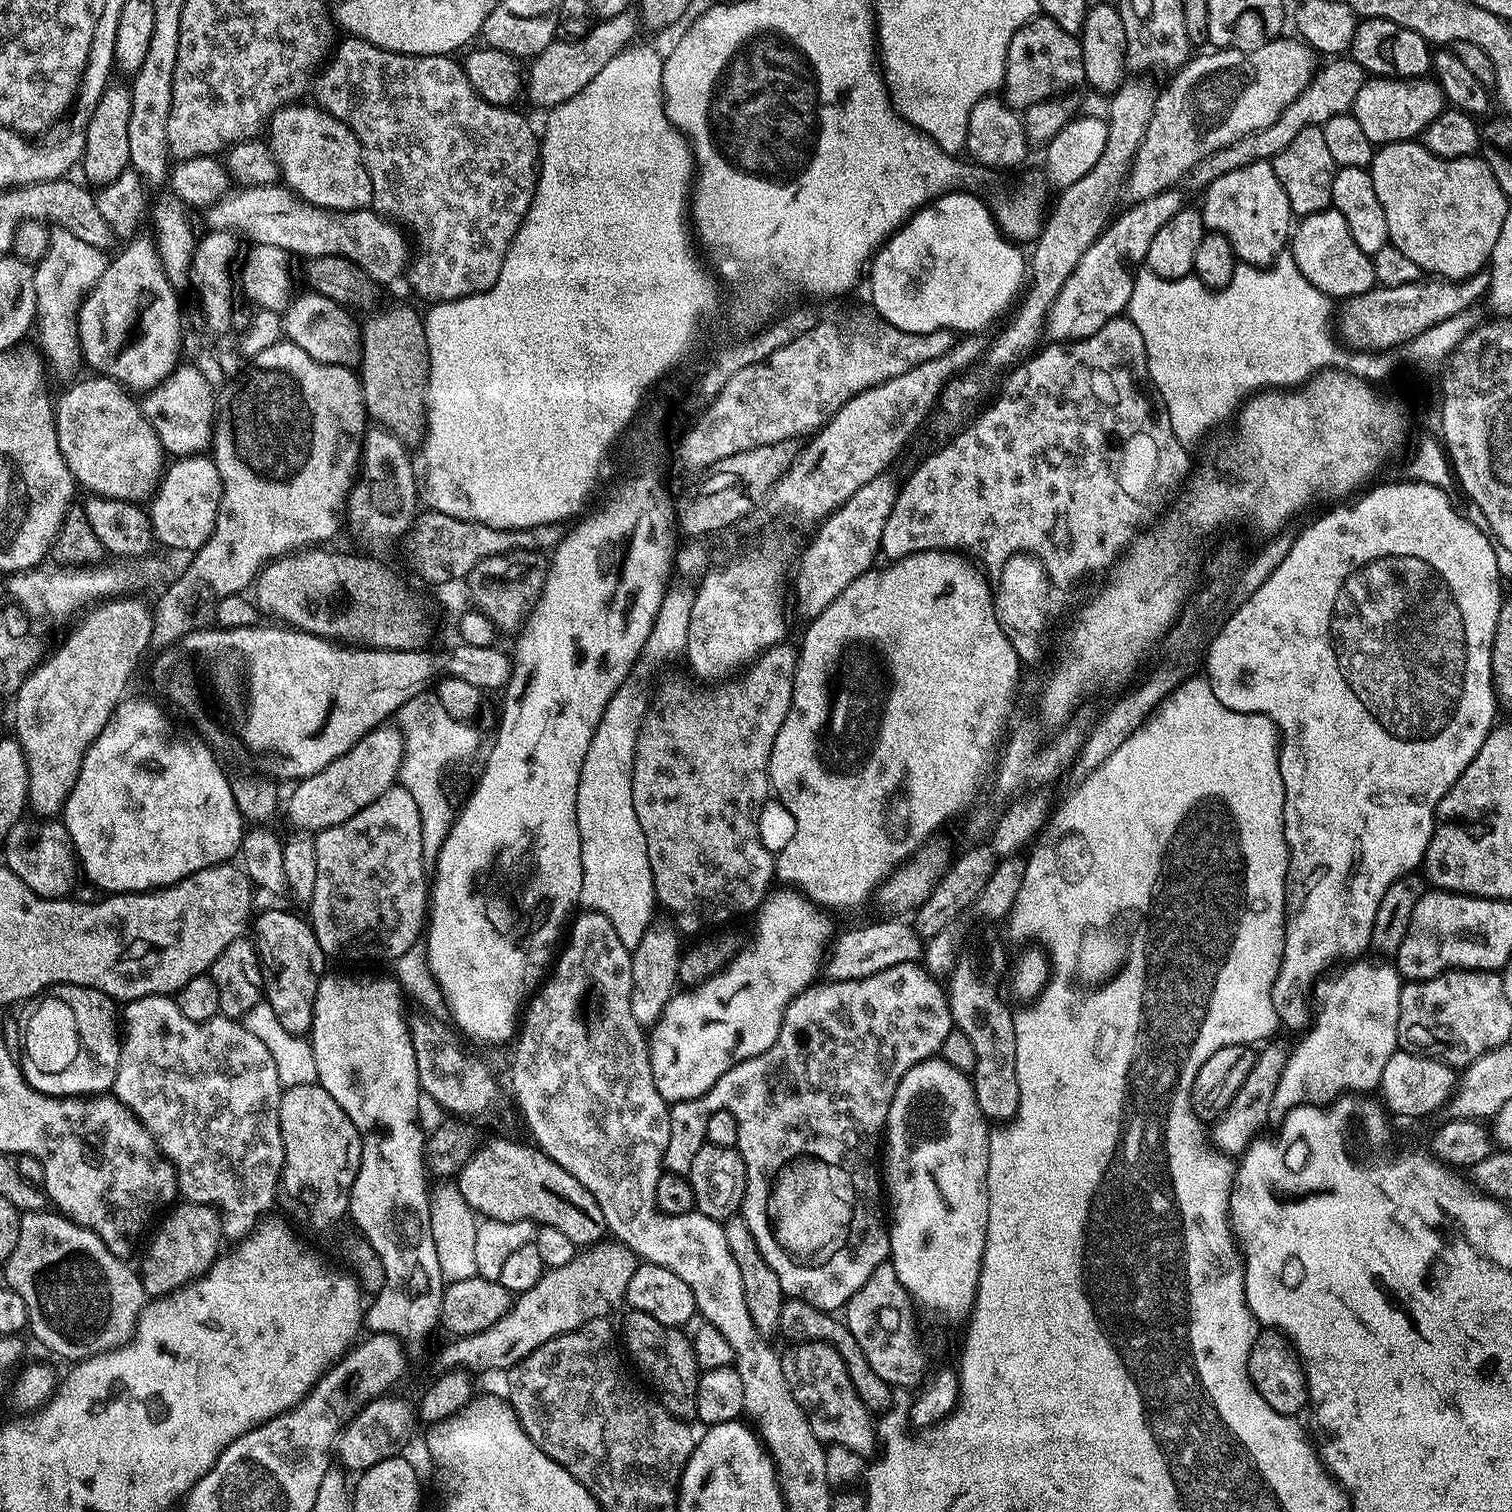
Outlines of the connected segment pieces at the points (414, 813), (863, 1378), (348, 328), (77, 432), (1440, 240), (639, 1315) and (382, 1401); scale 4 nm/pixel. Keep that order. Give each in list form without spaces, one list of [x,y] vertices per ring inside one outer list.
[[[401,786],[387,788],[381,796],[374,798],[370,806],[358,810],[354,818],[346,818],[338,826],[323,828],[321,832],[315,833],[316,857],[318,858],[318,878],[314,878],[314,898],[310,903],[310,923],[314,934],[318,938],[318,946],[322,946],[325,957],[349,956],[352,960],[388,960],[394,962],[406,950],[417,947],[419,938],[426,928],[426,917],[430,912],[430,876],[424,872],[422,864],[422,821],[418,814],[418,805],[411,798],[406,789]]]
[[[788,1298],[785,1299],[782,1306],[779,1335],[785,1336],[788,1342],[795,1340],[803,1342],[815,1340],[819,1334],[827,1343],[835,1346],[838,1350],[838,1354],[850,1374],[850,1382],[854,1382],[854,1390],[858,1390],[858,1398],[862,1398],[862,1402],[868,1407],[869,1412],[873,1414],[888,1412],[890,1408],[890,1402],[888,1402],[890,1386],[885,1380],[878,1378],[878,1374],[874,1374],[874,1370],[870,1370],[870,1362],[866,1362],[866,1354],[862,1354],[862,1346],[858,1346],[858,1342],[854,1342],[854,1334],[848,1332],[847,1323],[840,1318],[835,1320],[836,1318],[833,1313],[824,1312],[821,1308],[810,1306],[798,1298]]]
[[[309,291],[307,295],[297,295],[289,303],[283,313],[283,335],[294,346],[306,350],[306,354],[310,354],[310,358],[318,362],[353,370],[359,369],[364,338],[361,325],[359,323],[356,325],[356,320],[352,317],[355,315],[344,305],[316,292]]]
[[[92,374],[89,377],[89,380],[77,379],[77,384],[66,389],[64,397],[57,399],[54,404],[58,450],[62,450],[62,458],[66,458],[72,479],[81,489],[85,488],[85,493],[93,496],[133,502],[151,501],[166,467],[162,442],[158,434],[154,434],[154,426],[150,426],[139,403],[135,399],[131,400],[133,397],[129,389],[116,380],[111,380],[109,376]]]
[[[1399,140],[1397,144],[1386,144],[1375,149],[1370,165],[1374,190],[1378,194],[1378,202],[1382,202],[1382,211],[1386,214],[1386,226],[1388,227],[1388,238],[1406,258],[1418,262],[1421,273],[1431,274],[1433,277],[1442,280],[1465,280],[1467,276],[1473,276],[1485,271],[1486,265],[1492,259],[1494,242],[1498,242],[1498,234],[1502,234],[1502,222],[1506,222],[1506,214],[1510,210],[1510,198],[1498,186],[1498,178],[1494,178],[1494,170],[1479,155],[1463,156],[1457,160],[1443,160],[1435,156],[1429,148],[1424,147],[1423,143],[1413,142],[1412,140]]]
[[[629,1309],[622,1330],[622,1344],[629,1352],[646,1379],[654,1382],[672,1398],[664,1398],[663,1405],[672,1416],[680,1420],[693,1419],[696,1415],[696,1392],[699,1380],[697,1359],[694,1358],[691,1339],[680,1328],[668,1327],[651,1318],[645,1311]]]
[[[385,1394],[379,1400],[371,1400],[359,1414],[345,1424],[338,1441],[338,1460],[355,1470],[363,1470],[391,1456],[399,1456],[405,1450],[404,1443],[418,1425],[418,1412],[404,1400],[393,1394]]]

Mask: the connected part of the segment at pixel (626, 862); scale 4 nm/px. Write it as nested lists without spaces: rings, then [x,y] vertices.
[[[639,674],[633,675],[630,682],[625,682],[604,708],[604,717],[600,719],[594,730],[590,750],[586,750],[586,758],[582,762],[576,803],[576,821],[582,846],[580,904],[589,912],[597,912],[610,918],[610,926],[614,926],[618,938],[622,938],[622,946],[630,950],[636,948],[638,942],[642,942],[642,934],[654,919],[652,911],[658,908],[650,858],[646,854],[646,834],[642,834],[642,826],[638,826],[638,814],[634,814],[632,797],[632,767],[636,736],[640,733],[640,721],[646,711],[643,684],[644,680]]]

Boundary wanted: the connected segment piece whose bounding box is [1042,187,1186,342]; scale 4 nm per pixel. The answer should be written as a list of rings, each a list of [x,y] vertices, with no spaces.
[[[1170,187],[1165,192],[1135,201],[1128,206],[1132,208],[1126,209],[1116,221],[1113,219],[1101,231],[1090,250],[1082,254],[1078,266],[1074,266],[1070,278],[1066,278],[1058,298],[1054,298],[1050,306],[1042,331],[1045,337],[1049,336],[1049,341],[1071,342],[1086,338],[1102,330],[1108,320],[1117,319],[1127,309],[1136,273],[1147,261],[1154,234],[1158,234],[1158,230],[1162,230],[1162,226],[1166,226],[1166,222],[1170,222],[1170,218],[1174,218],[1174,214],[1185,207],[1183,194],[1176,191],[1180,190]]]

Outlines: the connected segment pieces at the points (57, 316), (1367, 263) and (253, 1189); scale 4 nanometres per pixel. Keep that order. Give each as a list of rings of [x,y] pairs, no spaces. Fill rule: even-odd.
[[[59,226],[53,227],[48,233],[46,252],[34,266],[34,294],[36,295],[35,327],[40,328],[39,351],[46,361],[60,376],[77,375],[76,367],[81,367],[80,351],[80,307],[88,292],[102,278],[102,270],[106,270],[108,260],[99,248],[90,246],[90,242],[82,242],[82,238],[74,238],[70,230]]]
[[[1334,207],[1303,217],[1290,236],[1290,254],[1302,270],[1302,278],[1329,298],[1357,296],[1377,287],[1372,257],[1367,256],[1354,242],[1346,218]]]
[[[171,995],[166,996],[143,996],[142,998],[138,998],[137,1000],[127,1001],[123,1005],[122,1008],[122,1020],[128,1023],[128,1029],[123,1029],[122,1039],[120,1041],[120,1057],[118,1058],[118,1074],[114,1078],[114,1082],[111,1086],[111,1091],[114,1093],[117,1100],[121,1100],[127,1108],[129,1108],[132,1113],[138,1117],[142,1123],[145,1124],[148,1128],[148,1132],[151,1133],[153,1137],[156,1139],[156,1144],[159,1145],[160,1151],[164,1153],[165,1156],[171,1160],[172,1165],[176,1167],[176,1181],[178,1183],[178,1192],[181,1197],[187,1203],[190,1204],[210,1204],[215,1206],[222,1213],[222,1223],[224,1226],[224,1235],[225,1237],[231,1238],[231,1236],[236,1236],[235,1238],[243,1238],[248,1235],[249,1232],[252,1231],[253,1228],[256,1227],[258,1221],[265,1215],[264,1212],[268,1207],[272,1204],[272,1199],[275,1198],[276,1192],[278,1196],[278,1189],[282,1184],[282,1173],[284,1170],[284,1135],[282,1134],[282,1130],[280,1129],[280,1093],[282,1091],[281,1084],[278,1078],[277,1067],[274,1066],[274,1060],[270,1056],[269,1050],[258,1040],[258,1038],[254,1038],[253,1034],[250,1034],[249,1030],[244,1028],[243,1023],[230,1020],[227,1016],[216,1016],[213,1020],[207,1020],[206,1022],[202,1022],[199,1024],[198,1022],[190,1022],[190,1018],[186,1018],[186,1014],[182,1014],[182,1010],[178,1010],[178,1006],[176,1005],[175,999]],[[208,1068],[224,1068],[224,1076],[208,1076]]]

